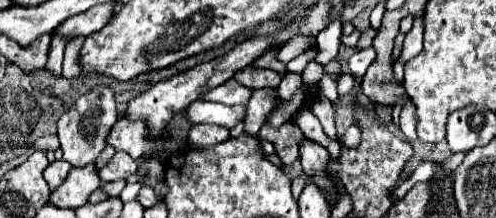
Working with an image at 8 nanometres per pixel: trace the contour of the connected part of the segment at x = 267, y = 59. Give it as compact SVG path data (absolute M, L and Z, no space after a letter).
M277 47L267 51L261 57L253 61L251 65L260 69L272 69L279 72L281 75L285 75L285 72L287 72L286 64L276 59L276 54L280 48L281 47Z

